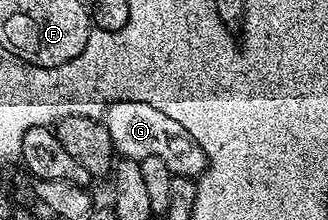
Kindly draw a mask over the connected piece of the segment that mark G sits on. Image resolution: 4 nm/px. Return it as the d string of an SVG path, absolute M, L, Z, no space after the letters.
M117 100L111 101L107 106L110 107L106 110L104 125L111 145L122 158L141 160L160 156L160 160L164 160L164 164L168 164L171 175L179 178L197 179L206 169L207 161L200 144L196 144L196 140L192 136L188 136L184 124L172 120L172 116L164 116L164 112L160 112L160 108L152 108L152 104L147 102L120 102Z

